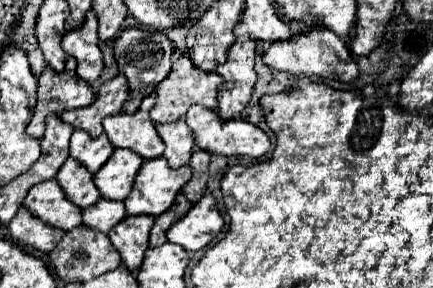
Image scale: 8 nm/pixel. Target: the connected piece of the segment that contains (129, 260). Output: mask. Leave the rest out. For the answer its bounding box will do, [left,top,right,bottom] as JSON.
[108,214,154,272]

